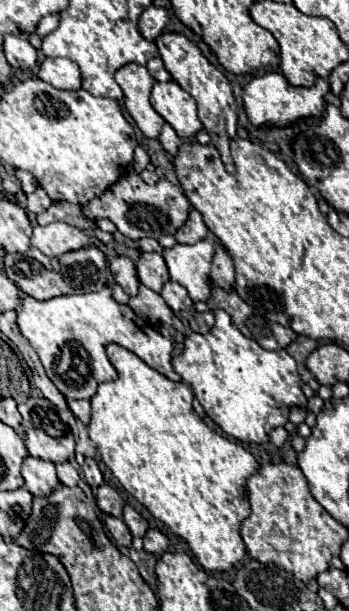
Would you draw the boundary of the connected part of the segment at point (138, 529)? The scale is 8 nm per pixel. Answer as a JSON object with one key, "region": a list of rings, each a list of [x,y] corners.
{"region":[[[130,505],[124,507],[124,523],[128,525],[128,529],[134,537],[144,537],[148,531],[148,523],[144,521],[144,517],[136,509],[132,509]]]}

